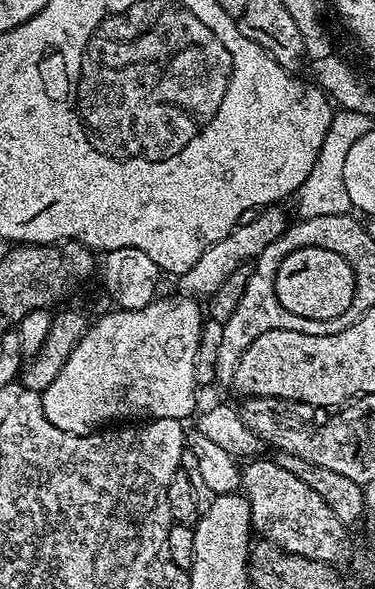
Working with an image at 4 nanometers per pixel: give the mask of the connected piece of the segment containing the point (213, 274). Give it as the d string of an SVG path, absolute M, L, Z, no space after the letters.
M274 204L259 210L251 219L245 220L235 229L231 229L226 235L226 239L218 239L218 243L214 243L214 247L202 251L202 259L198 259L198 263L194 263L194 267L190 267L190 271L179 274L179 292L184 295L213 293L218 291L218 287L222 287L222 283L226 283L226 279L230 279L230 275L234 275L234 271L238 271L238 267L255 262L259 253L266 251L266 247L270 247L270 243L274 243L274 239L278 239L278 235L282 235L288 230L290 217L287 217L280 208L279 204Z

